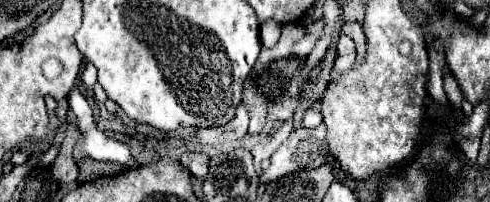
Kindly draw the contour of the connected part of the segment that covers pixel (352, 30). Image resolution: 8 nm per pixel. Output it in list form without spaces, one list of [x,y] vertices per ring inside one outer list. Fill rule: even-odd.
[[[347,21],[347,23],[343,25],[343,33],[355,41],[355,45],[357,45],[357,63],[361,63],[361,61],[365,59],[365,53],[367,53],[365,33],[363,33],[361,25],[355,23],[355,21]]]

